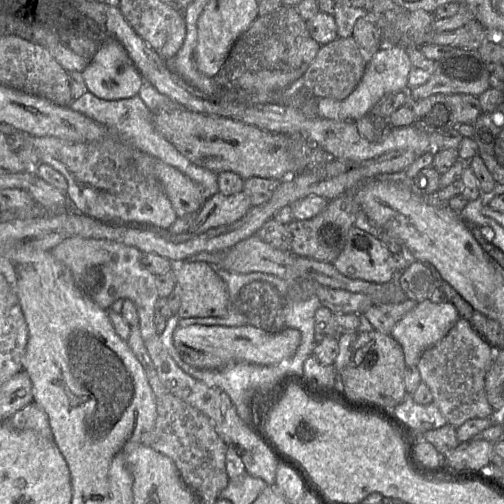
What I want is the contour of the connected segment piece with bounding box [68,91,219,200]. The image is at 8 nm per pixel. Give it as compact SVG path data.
M88 91L79 99L73 99L68 107L73 111L77 111L94 121L105 125L118 136L132 144L135 149L156 157L164 163L181 171L199 186L204 199L208 200L219 192L216 173L190 162L156 131L153 123L153 113L145 105L139 94L127 99L107 101L96 97L93 93Z

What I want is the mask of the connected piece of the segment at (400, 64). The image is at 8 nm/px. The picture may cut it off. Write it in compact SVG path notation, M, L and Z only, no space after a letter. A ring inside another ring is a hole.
M381 45L368 56L364 74L355 90L344 100L332 98L316 99L316 114L319 118L341 121L356 121L370 114L372 108L386 95L403 92L407 89L411 62L406 47Z

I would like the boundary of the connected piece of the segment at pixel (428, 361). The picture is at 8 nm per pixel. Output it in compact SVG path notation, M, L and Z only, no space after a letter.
M460 317L438 343L423 352L417 364L421 381L431 391L433 402L455 428L469 419L490 418L493 414L484 385L495 352L476 336L472 327L470 321Z

